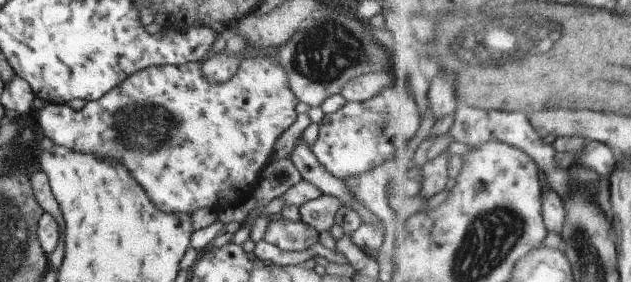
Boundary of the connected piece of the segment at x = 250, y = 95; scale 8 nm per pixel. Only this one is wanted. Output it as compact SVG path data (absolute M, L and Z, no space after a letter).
M276 52L268 53L266 55L258 55L256 53L247 54L247 56L240 57L239 66L236 73L228 79L220 83L210 83L206 79L202 79L204 75L200 73L199 63L186 63L186 65L159 65L154 67L141 69L136 73L129 75L120 85L113 87L107 91L102 97L95 100L90 100L80 110L72 110L66 104L45 103L38 113L37 122L42 129L43 137L50 139L54 145L60 147L68 147L70 151L76 153L86 153L90 156L90 161L106 162L108 159L116 159L120 165L126 167L126 171L132 175L132 179L142 187L142 191L146 193L146 197L150 199L150 203L164 211L164 213L186 213L190 215L196 209L212 209L212 207L228 207L234 203L240 204L243 200L250 198L253 195L255 186L262 168L272 158L272 145L277 137L280 137L294 119L296 119L296 111L294 105L297 103L296 97L292 95L292 91L288 89L286 83L286 73L282 69L282 65L278 63L278 58L275 56Z

